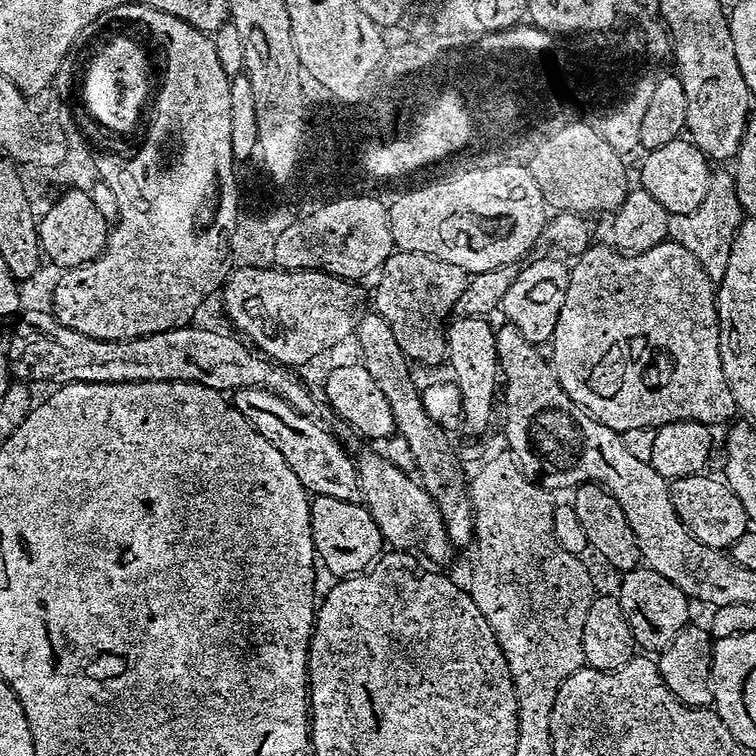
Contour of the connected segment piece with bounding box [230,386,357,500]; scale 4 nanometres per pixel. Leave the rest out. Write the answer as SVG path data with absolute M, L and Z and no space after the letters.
M251 387L237 388L231 393L230 400L256 427L257 434L284 459L285 466L296 475L297 482L316 496L352 500L357 495L356 470L345 449L307 415L295 412L275 391Z

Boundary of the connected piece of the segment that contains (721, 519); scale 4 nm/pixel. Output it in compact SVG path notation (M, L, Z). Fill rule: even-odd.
M691 474L678 476L671 481L668 488L668 498L672 501L672 510L676 514L677 520L684 525L684 531L693 536L699 544L704 544L708 548L717 550L723 549L723 544L735 541L736 537L743 536L749 527L750 521L745 516L738 498L728 488L727 483L711 480L707 474Z

